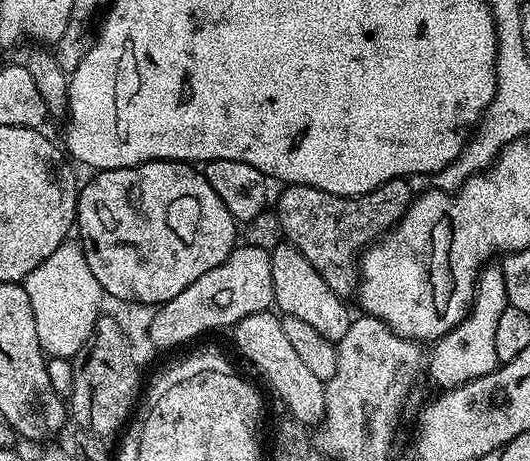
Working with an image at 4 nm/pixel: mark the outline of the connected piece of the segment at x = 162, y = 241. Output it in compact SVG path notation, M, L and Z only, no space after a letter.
M145 161L143 165L133 165L123 169L104 169L93 174L90 182L83 184L78 190L78 211L76 214L76 233L79 233L82 253L88 259L88 267L92 267L92 275L96 275L96 283L100 283L103 294L107 298L115 297L118 301L139 301L142 305L157 307L168 299L176 299L184 287L192 287L200 275L212 271L212 267L220 267L224 259L235 249L240 237L240 229L234 220L234 216L220 203L220 195L208 187L208 179L205 172L198 173L193 164L184 161Z

